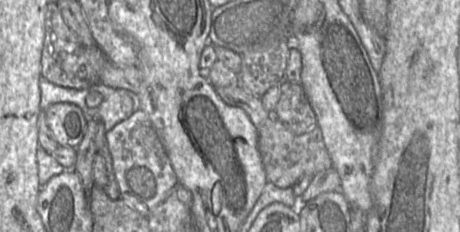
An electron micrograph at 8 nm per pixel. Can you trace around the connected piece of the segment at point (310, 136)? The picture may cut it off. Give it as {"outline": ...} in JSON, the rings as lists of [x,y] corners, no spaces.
{"outline":[[[275,116],[268,118],[258,128],[259,150],[267,180],[277,187],[289,188],[304,176],[332,168],[332,161],[323,141],[321,129],[317,126],[303,134],[295,134]]]}

